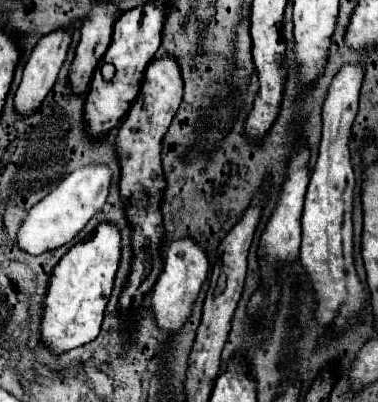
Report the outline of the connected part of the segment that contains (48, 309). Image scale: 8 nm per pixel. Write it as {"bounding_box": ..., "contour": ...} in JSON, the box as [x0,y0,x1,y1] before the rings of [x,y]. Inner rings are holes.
{"bounding_box":[42,223,122,353],"contour":[[[98,223],[96,229],[78,241],[56,265],[50,277],[48,295],[44,303],[42,319],[42,341],[54,351],[64,353],[68,349],[90,343],[98,337],[102,315],[110,299],[114,277],[120,263],[122,235],[114,223]]]}

